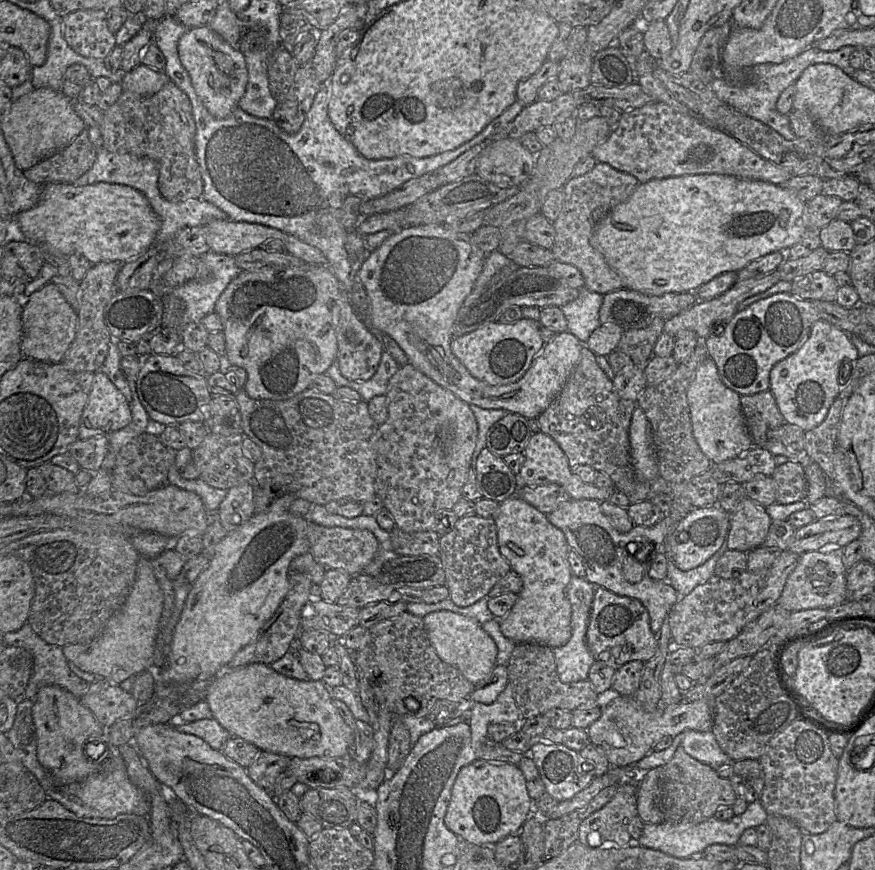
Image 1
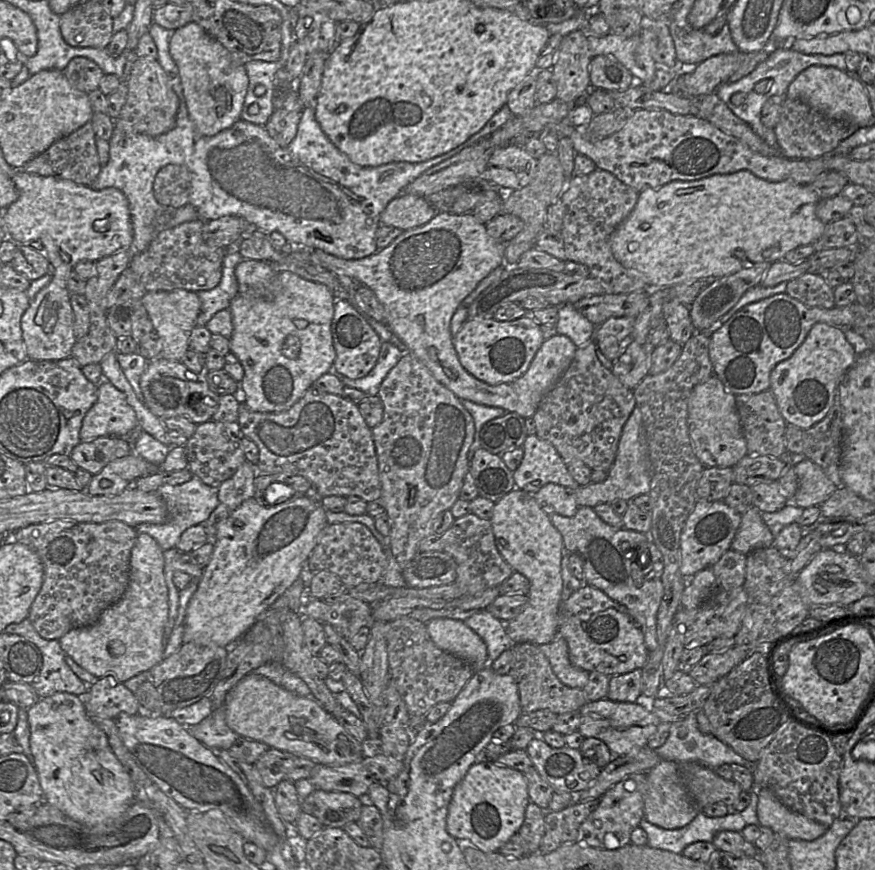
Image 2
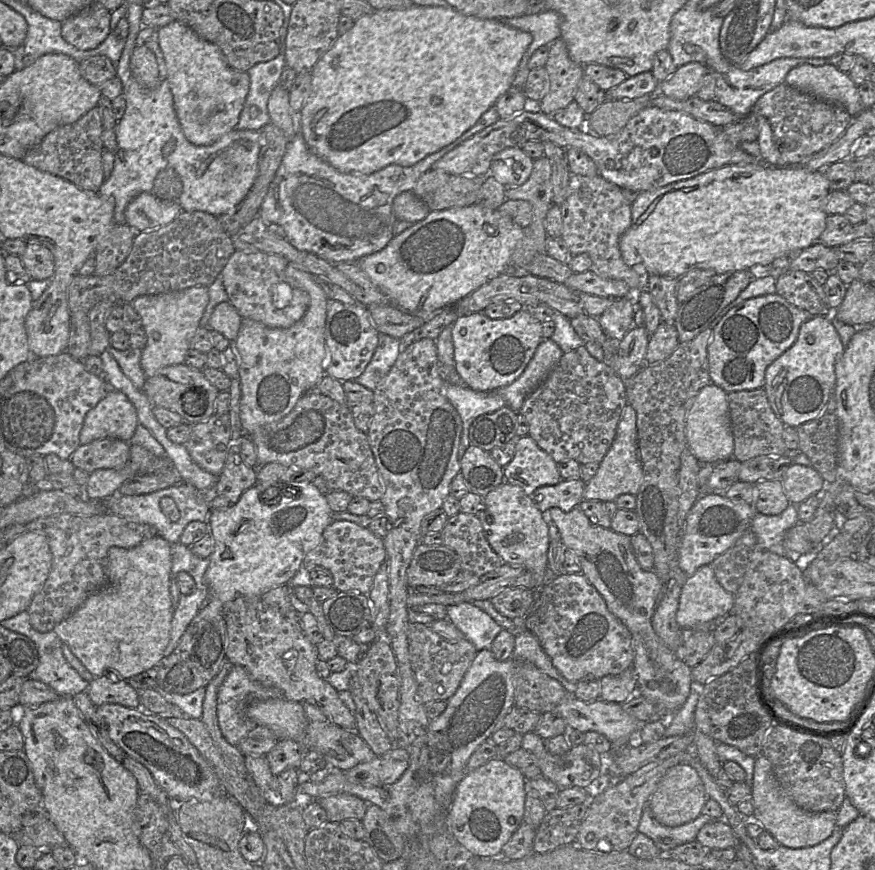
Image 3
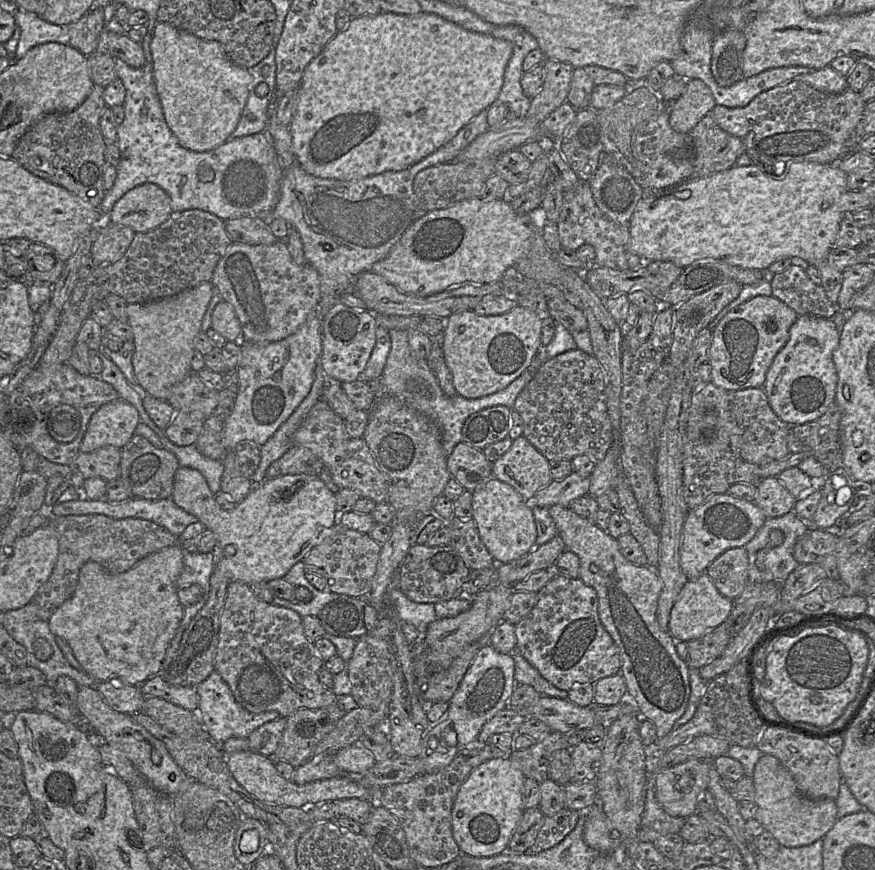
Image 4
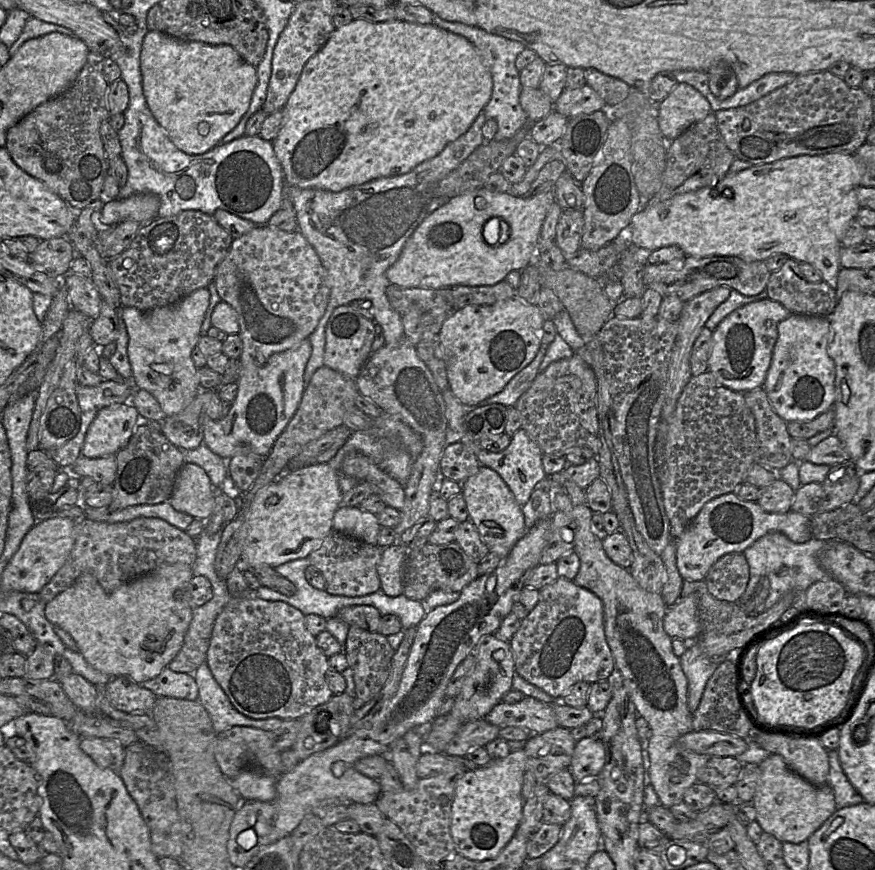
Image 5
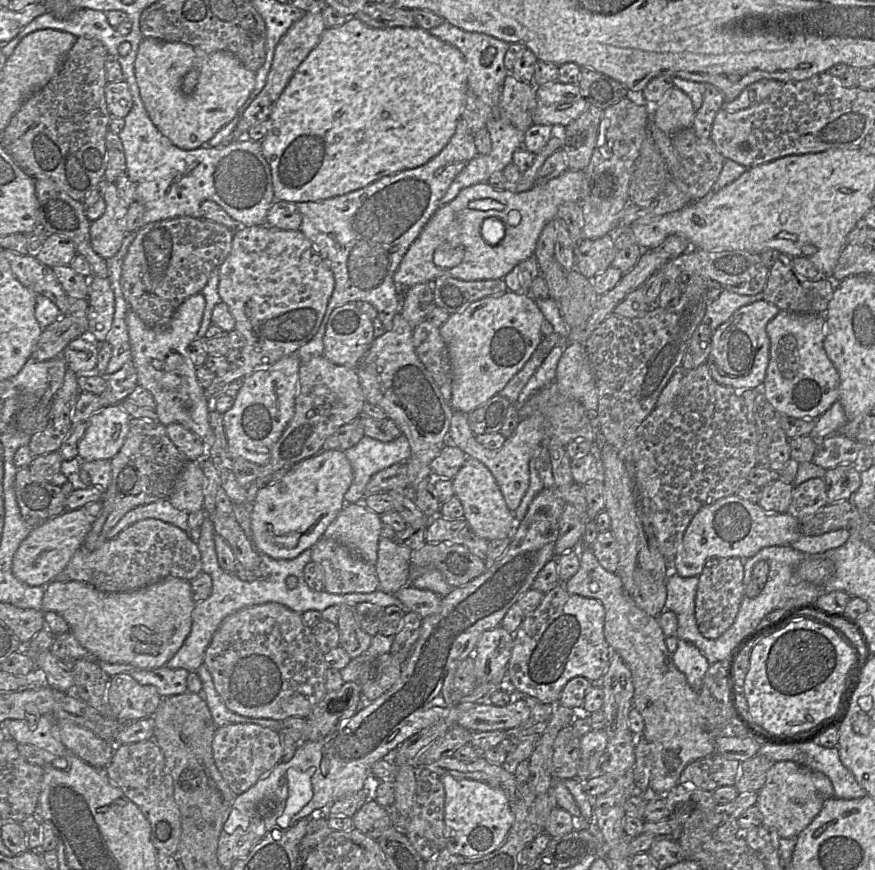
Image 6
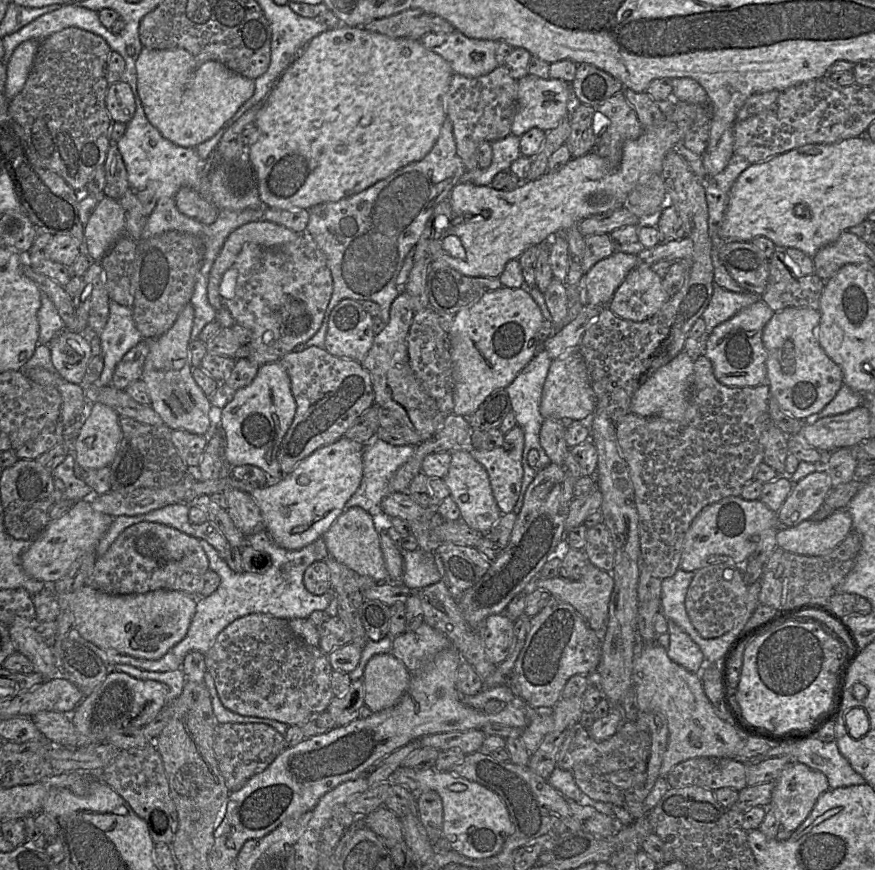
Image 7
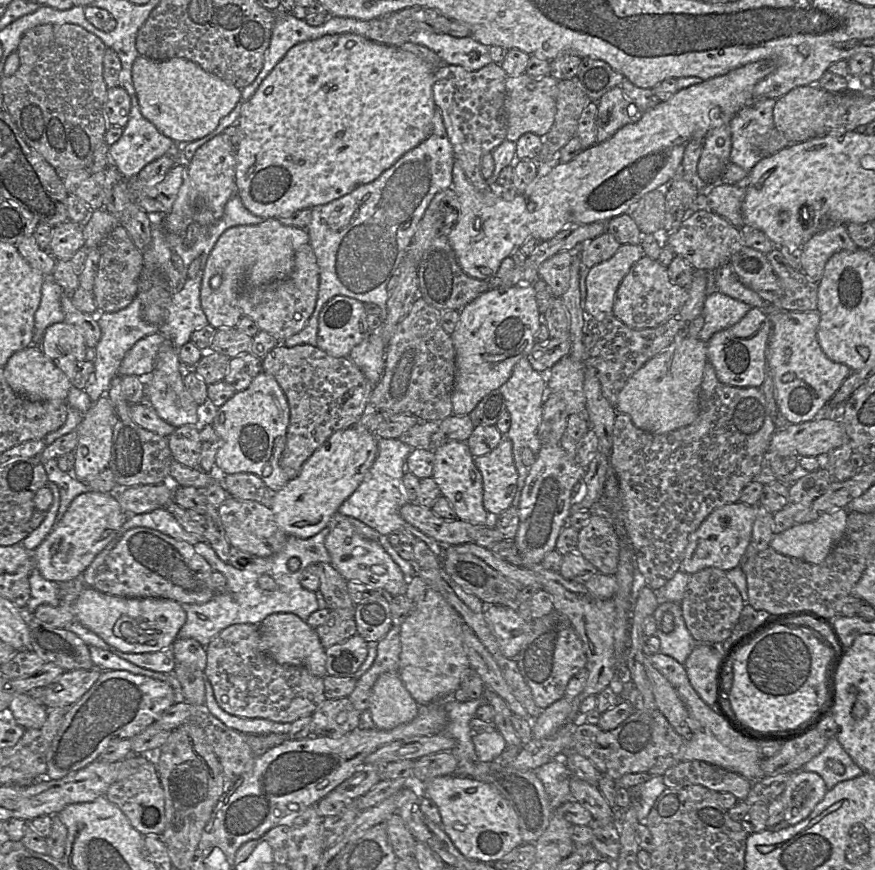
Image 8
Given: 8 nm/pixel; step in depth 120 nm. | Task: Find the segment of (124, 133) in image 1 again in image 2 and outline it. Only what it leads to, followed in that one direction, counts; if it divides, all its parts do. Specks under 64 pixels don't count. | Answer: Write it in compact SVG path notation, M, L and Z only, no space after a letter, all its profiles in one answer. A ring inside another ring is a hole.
M135 58L126 83L128 86L126 102L116 119L122 122L122 129L125 132L156 137L175 127L179 99L166 72L157 60ZM172 163L160 168L153 183L155 199L163 206L175 209L188 204L190 188L190 173L186 166Z

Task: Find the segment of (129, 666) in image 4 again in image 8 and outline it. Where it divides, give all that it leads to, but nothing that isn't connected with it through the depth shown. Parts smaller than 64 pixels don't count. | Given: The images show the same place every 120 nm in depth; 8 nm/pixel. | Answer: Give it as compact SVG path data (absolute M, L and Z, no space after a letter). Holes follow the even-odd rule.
M85 587L75 602L76 621L124 653L152 653L170 648L186 621L182 604L165 598L111 596Z

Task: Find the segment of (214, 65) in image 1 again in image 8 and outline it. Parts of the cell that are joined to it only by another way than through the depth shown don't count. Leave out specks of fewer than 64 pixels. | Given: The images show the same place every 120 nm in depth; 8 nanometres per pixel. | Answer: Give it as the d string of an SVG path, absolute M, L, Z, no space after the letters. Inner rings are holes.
M138 55L132 66L132 80L143 117L177 144L193 142L213 132L219 121L235 108L241 98L240 89L184 58L155 61Z

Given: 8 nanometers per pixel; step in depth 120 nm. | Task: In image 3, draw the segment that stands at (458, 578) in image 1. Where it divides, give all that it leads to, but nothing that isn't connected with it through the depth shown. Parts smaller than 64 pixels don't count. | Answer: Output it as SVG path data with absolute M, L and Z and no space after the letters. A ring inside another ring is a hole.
M459 512L448 517L441 534L442 545L459 556L462 571L481 577L503 564L488 543L477 515Z

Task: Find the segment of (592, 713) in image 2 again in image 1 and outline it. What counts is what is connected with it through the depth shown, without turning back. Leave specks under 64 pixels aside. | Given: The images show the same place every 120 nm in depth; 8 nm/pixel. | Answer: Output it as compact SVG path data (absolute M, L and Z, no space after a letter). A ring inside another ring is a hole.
M617 696L601 707L602 713L587 733L592 744L607 757L611 768L631 768L649 754L663 737L675 737L685 730L711 731L714 716L714 699L693 702L681 701L662 706L655 712L645 711L633 697Z

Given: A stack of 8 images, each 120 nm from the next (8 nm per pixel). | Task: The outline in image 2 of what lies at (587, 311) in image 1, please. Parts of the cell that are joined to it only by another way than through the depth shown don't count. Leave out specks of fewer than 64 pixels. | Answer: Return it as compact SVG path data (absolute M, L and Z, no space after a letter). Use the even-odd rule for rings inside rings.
M565 304L558 308L555 327L557 334L567 336L576 347L581 347L593 340L596 326L572 304Z

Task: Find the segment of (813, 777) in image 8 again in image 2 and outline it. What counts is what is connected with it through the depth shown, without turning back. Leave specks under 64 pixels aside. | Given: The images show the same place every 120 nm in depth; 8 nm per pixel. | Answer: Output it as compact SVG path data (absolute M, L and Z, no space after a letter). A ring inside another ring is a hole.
M756 789L758 824L789 840L813 841L828 827L785 806L770 790Z

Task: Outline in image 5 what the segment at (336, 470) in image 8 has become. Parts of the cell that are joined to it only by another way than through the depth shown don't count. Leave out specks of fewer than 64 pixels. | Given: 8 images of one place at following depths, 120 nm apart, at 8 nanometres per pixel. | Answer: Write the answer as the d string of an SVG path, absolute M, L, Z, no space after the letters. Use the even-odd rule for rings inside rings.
M316 463L286 471L255 495L239 531L240 563L245 569L259 564L273 568L307 558L333 530L333 518L342 506L338 477L328 463Z

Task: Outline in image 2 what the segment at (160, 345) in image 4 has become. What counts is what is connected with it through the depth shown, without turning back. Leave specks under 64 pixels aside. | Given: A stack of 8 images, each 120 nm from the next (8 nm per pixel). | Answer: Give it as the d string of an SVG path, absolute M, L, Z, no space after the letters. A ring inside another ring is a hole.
M184 289L172 291L147 292L141 299L151 320L154 332L160 337L162 349L160 358L181 361L184 354L190 349L189 341L196 324L201 308L201 301L197 292Z

